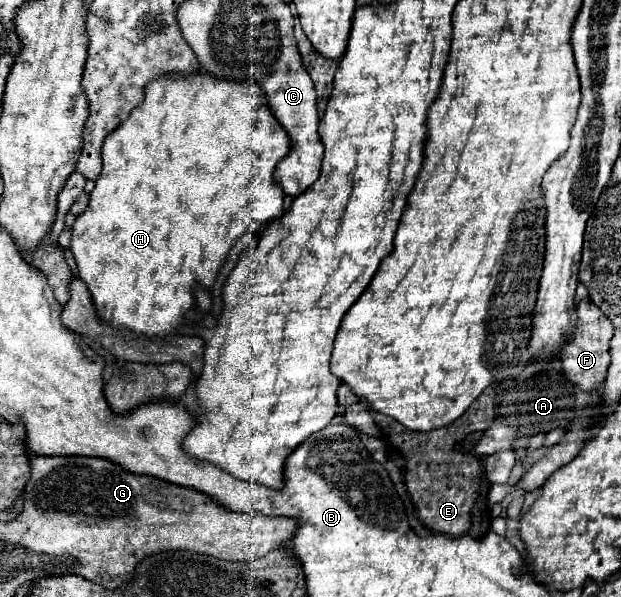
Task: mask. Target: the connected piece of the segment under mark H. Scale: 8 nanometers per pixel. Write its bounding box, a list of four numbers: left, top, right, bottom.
[70,73,290,339]

